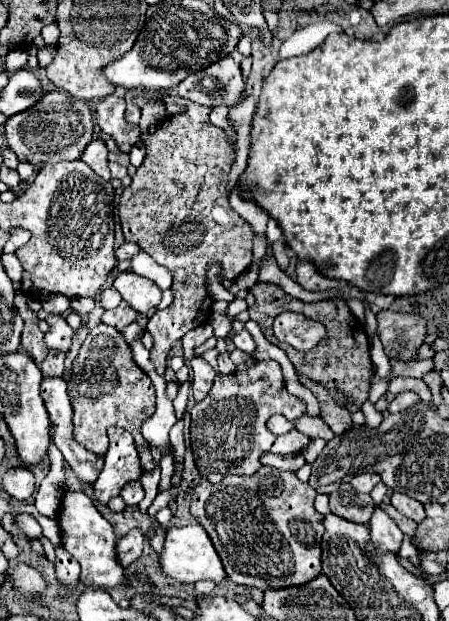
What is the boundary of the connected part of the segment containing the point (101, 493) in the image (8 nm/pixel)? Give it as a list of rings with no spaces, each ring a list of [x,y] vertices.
[[[108,430],[110,448],[104,454],[104,470],[102,476],[94,482],[94,496],[106,504],[110,498],[118,496],[126,482],[138,480],[140,466],[138,466],[138,452],[132,442],[132,436],[126,430]]]

